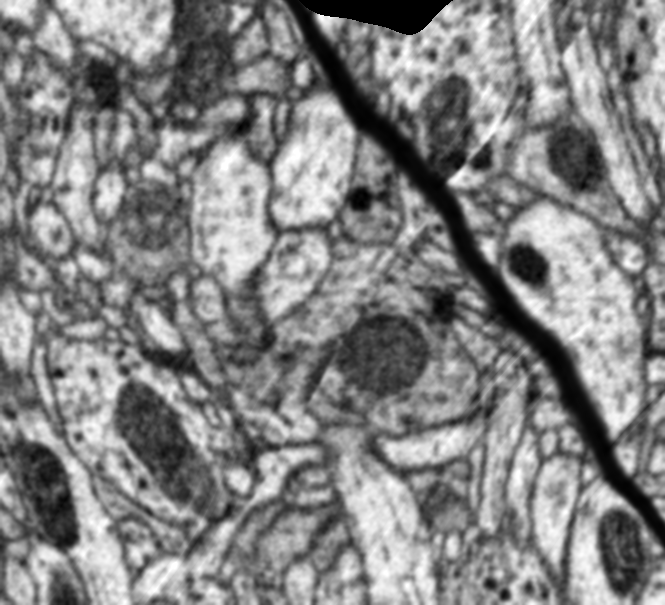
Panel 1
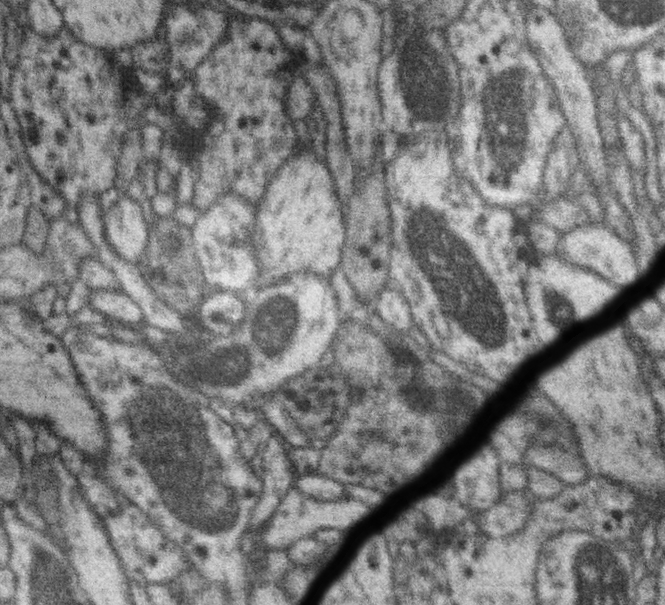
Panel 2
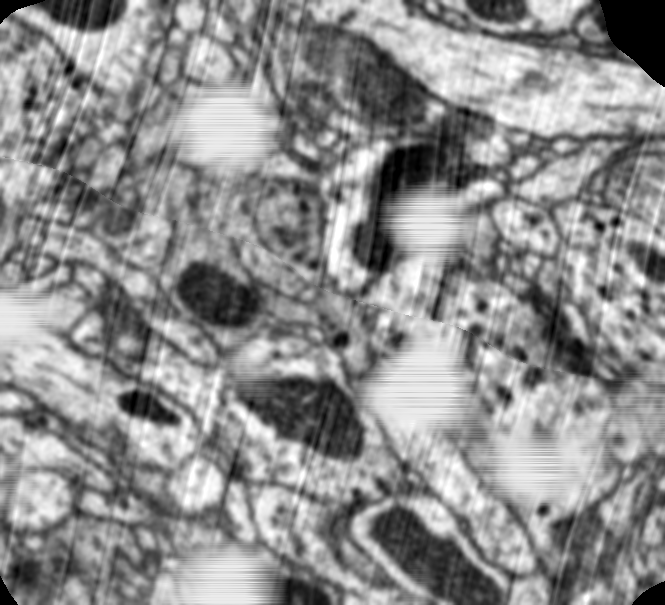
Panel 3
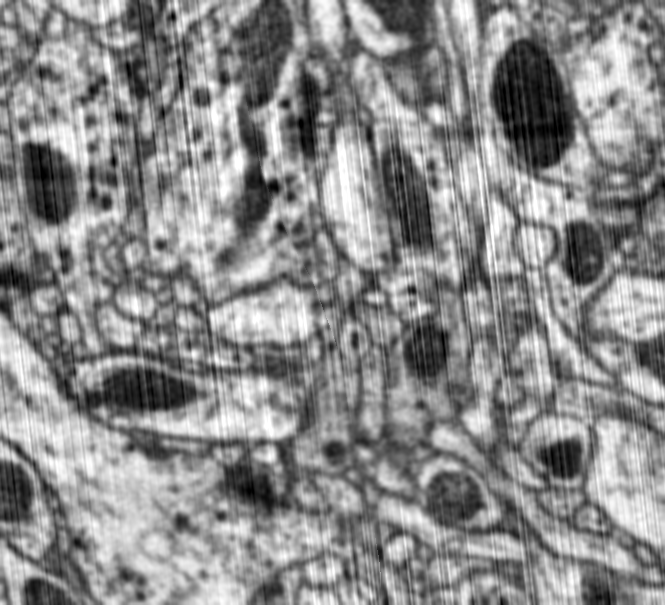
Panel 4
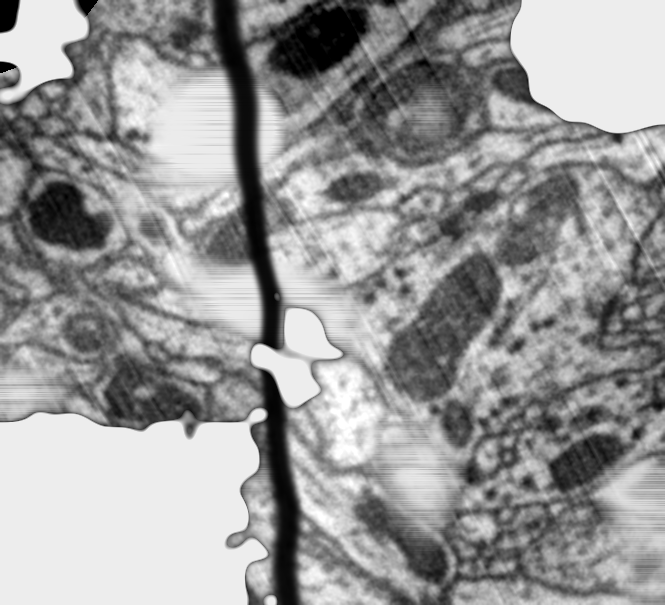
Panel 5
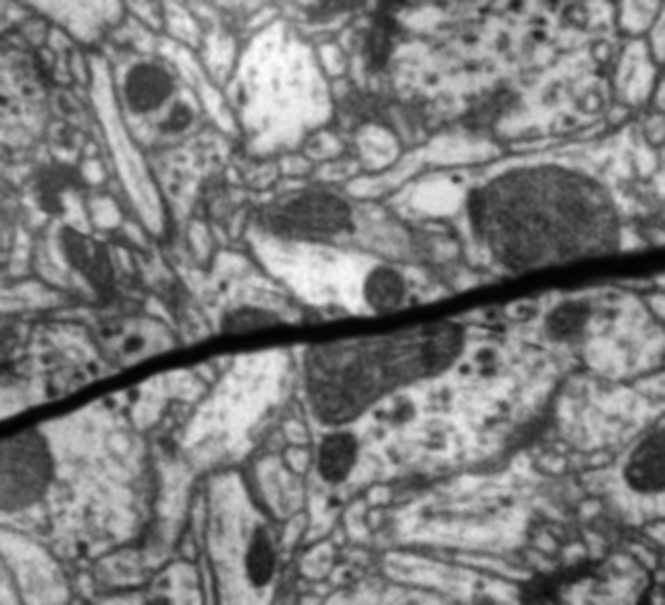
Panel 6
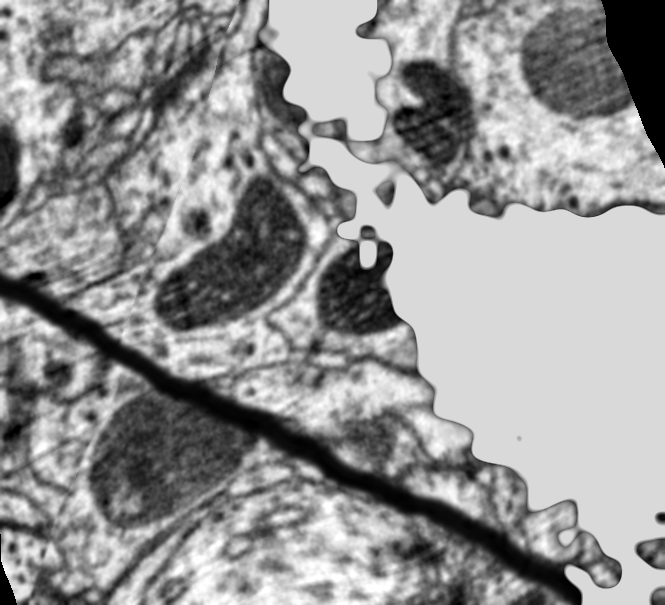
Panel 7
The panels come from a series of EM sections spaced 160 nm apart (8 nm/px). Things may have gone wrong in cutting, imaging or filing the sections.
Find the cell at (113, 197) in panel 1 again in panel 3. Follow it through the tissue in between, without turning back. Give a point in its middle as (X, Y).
(529, 227)

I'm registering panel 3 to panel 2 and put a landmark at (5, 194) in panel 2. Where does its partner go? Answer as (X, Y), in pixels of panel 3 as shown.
(656, 209)

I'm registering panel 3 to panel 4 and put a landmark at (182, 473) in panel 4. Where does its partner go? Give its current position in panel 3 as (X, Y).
(353, 86)

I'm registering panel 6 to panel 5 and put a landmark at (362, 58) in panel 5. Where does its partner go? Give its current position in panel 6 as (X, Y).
(534, 148)

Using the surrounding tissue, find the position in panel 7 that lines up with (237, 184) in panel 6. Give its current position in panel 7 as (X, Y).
(464, 459)

